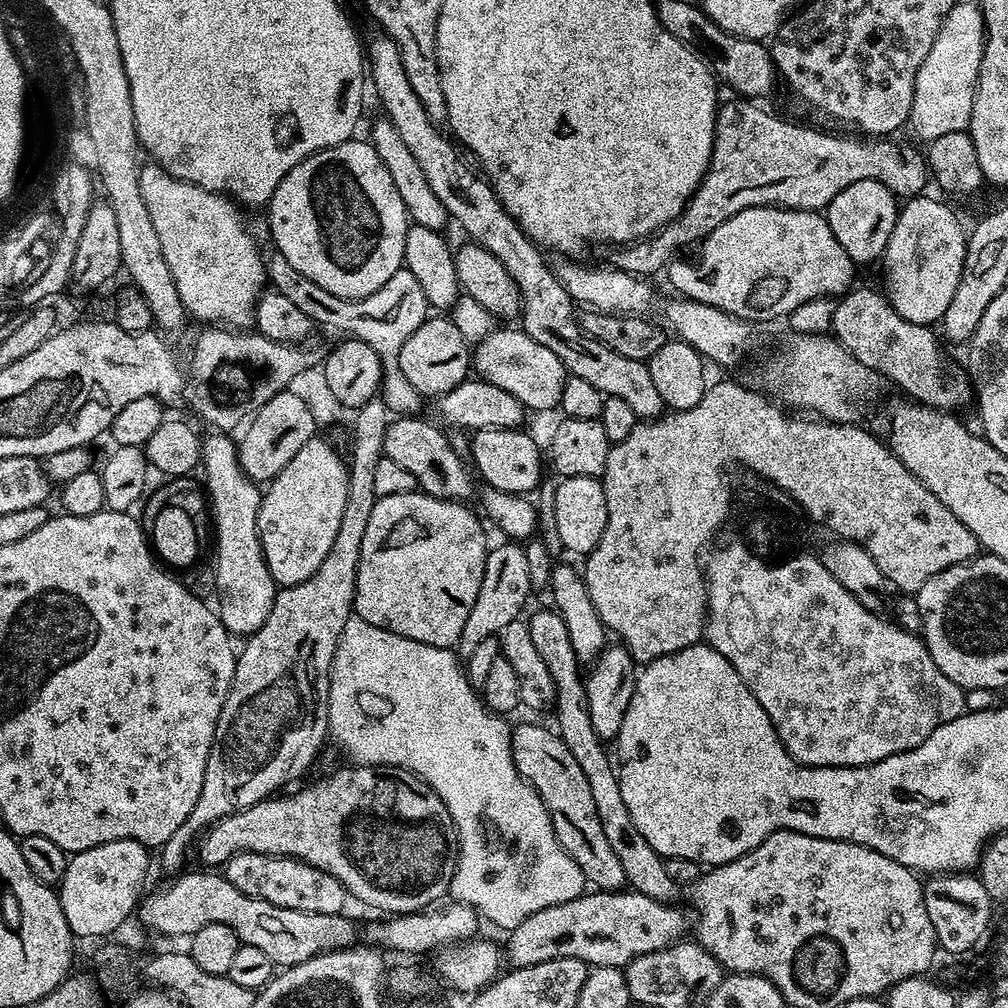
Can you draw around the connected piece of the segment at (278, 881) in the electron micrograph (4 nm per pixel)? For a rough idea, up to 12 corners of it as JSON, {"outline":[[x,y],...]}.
{"outline":[[243,852],[234,890],[274,906],[341,915],[344,887],[288,856]]}

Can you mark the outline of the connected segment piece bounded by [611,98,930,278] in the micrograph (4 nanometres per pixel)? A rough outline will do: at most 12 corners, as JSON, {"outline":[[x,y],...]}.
{"outline":[[719,105],[708,173],[684,213],[615,249],[665,271],[747,208],[827,209],[854,182],[930,184],[923,151],[846,140]]}

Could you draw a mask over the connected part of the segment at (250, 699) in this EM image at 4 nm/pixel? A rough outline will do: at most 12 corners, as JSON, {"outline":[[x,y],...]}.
{"outline":[[355,409],[322,566],[239,649],[176,874],[214,822],[312,768],[390,423]]}

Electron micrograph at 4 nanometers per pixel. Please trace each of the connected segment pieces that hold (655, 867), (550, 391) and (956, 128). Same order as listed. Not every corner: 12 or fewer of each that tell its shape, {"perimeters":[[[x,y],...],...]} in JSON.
{"perimeters":[[[555,607],[526,627],[556,683],[555,731],[574,754],[631,891],[678,886],[626,810],[594,734],[582,661]],[[519,327],[475,345],[475,375],[529,413],[559,409],[558,354]],[[957,2],[914,82],[921,142],[968,130],[979,3]]]}

